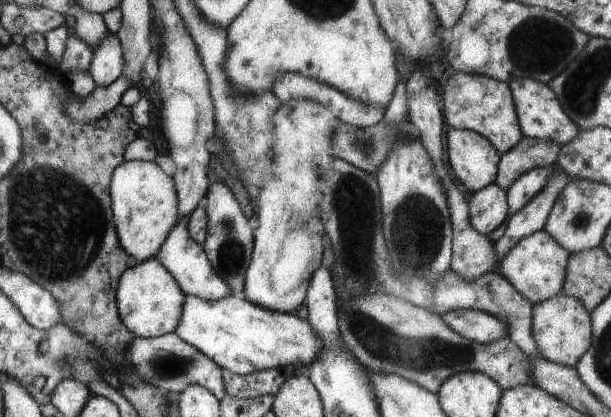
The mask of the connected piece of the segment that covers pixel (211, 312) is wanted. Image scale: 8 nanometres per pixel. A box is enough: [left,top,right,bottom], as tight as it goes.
[173,293,319,375]

